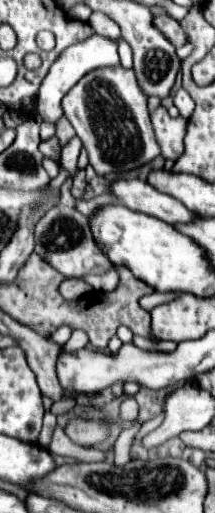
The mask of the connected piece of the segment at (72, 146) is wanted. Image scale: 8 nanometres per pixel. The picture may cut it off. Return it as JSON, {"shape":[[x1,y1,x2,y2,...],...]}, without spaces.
{"shape":[[73,137,65,149,61,151,61,163,63,167,69,171,69,175,73,175,77,171,77,157,79,157,79,151,81,151,81,139,79,137]]}

